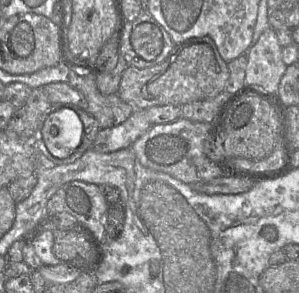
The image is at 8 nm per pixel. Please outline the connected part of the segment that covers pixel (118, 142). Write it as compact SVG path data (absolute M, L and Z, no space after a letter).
M134 109L130 117L121 124L100 129L92 149L101 153L110 153L131 147L139 137L152 127L145 115L145 110Z

